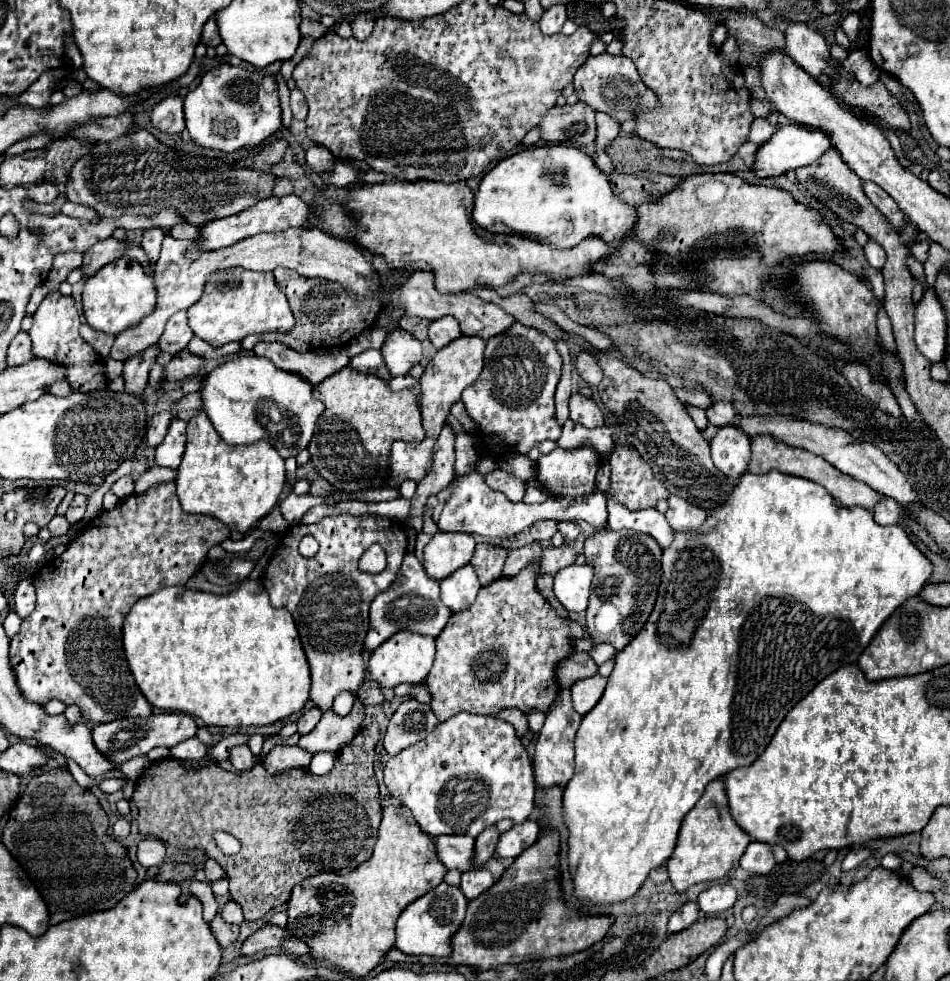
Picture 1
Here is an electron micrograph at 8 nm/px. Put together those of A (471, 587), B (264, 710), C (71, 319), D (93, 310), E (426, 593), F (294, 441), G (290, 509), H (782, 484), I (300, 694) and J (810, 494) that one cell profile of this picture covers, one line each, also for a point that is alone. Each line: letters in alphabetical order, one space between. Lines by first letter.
A
B I
C
D
E
F
G
H J

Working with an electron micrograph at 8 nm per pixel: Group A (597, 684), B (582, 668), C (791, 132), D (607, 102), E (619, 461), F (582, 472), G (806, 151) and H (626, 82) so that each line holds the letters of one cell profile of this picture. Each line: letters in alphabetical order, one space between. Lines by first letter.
A
B
C G
D H
E
F

